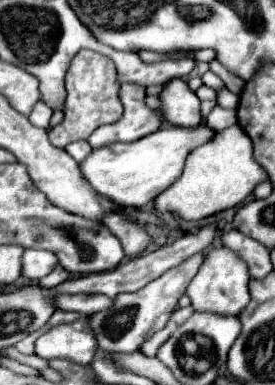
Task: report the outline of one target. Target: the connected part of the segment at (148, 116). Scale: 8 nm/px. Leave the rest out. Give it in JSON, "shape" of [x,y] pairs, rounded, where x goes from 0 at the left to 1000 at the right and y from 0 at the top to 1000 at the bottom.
{"shape":[[[487,218],[436,223],[436,265],[451,301],[415,322],[378,322],[320,358],[327,379],[371,384],[400,369],[487,369],[582,332],[582,296],[531,281],[524,229]]]}

